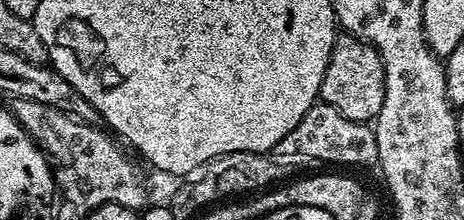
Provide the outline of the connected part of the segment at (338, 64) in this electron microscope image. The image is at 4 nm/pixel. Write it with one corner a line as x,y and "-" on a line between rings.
341,34
330,53
330,65
326,65
326,73
322,77
319,102
334,105
334,109
338,109
342,117
350,117
350,121
371,124
382,109
385,93
386,81
380,54
365,39

